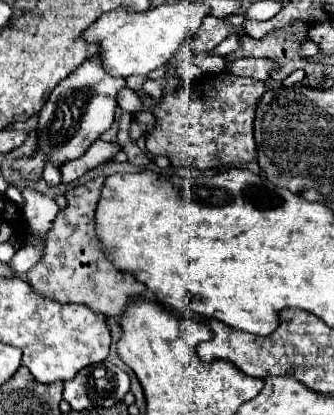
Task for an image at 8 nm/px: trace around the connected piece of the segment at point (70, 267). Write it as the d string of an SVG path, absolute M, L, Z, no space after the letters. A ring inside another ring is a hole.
M97 176L83 186L67 190L67 206L59 210L51 230L39 238L43 256L27 272L27 282L41 298L49 298L59 304L83 304L95 314L117 316L133 298L143 296L145 286L127 272L117 272L113 264L107 264L107 258L95 240L93 216L103 182L105 178Z

